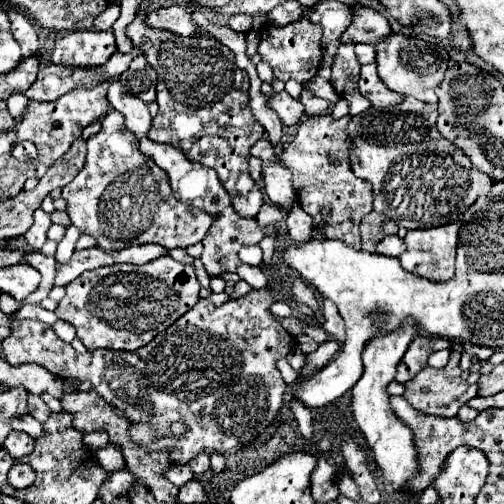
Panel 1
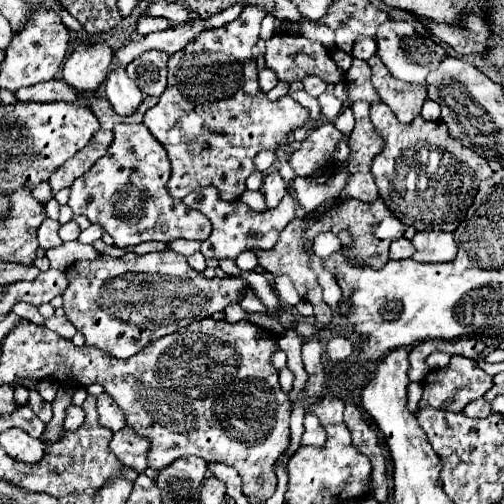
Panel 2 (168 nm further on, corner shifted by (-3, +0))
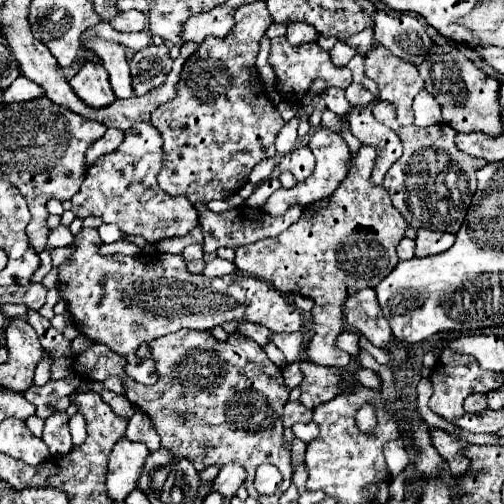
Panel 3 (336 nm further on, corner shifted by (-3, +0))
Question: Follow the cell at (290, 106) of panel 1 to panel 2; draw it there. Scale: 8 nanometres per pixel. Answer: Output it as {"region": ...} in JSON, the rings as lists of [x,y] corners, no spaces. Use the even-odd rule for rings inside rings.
{"region":[[[249,5],[235,23],[215,31],[203,31],[203,35],[199,35],[195,43],[189,43],[185,51],[171,55],[167,63],[167,91],[163,91],[159,103],[151,107],[143,119],[143,123],[151,129],[171,159],[171,179],[167,183],[171,197],[183,199],[199,187],[213,185],[217,187],[223,201],[237,201],[245,191],[245,179],[255,171],[255,155],[263,149],[277,149],[277,145],[281,145],[293,129],[307,123],[309,115],[305,107],[301,107],[289,95],[277,101],[269,101],[259,87],[253,47],[259,41],[261,21],[265,15],[267,13],[261,7]]]}

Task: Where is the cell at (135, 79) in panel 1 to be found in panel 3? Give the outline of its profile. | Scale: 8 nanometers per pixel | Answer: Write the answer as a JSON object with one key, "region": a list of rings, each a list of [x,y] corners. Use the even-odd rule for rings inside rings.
{"region":[[[149,45],[135,53],[129,63],[135,95],[145,95],[147,91],[165,83],[167,73],[173,67],[173,59],[165,45]]]}

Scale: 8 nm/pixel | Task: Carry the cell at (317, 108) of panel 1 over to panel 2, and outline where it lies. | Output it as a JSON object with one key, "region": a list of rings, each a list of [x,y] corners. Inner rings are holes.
{"region":[[[325,91],[319,97],[319,103],[321,103],[321,109],[323,109],[323,117],[329,119],[329,121],[333,121],[343,109],[343,103],[333,95],[333,91]]]}

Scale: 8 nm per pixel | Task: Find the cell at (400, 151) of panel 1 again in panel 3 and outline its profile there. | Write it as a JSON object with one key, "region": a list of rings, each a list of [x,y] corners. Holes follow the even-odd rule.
{"region":[[[377,101],[373,105],[373,115],[379,123],[391,127],[403,143],[403,155],[389,167],[383,179],[383,187],[389,191],[393,207],[399,209],[403,219],[415,229],[457,233],[477,189],[475,173],[487,163],[459,151],[459,147],[455,147],[457,133],[445,123],[431,127],[403,127],[397,123],[395,109],[387,101]]]}

